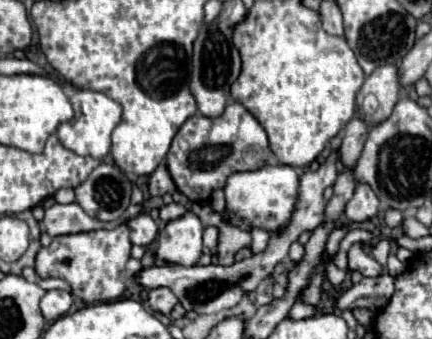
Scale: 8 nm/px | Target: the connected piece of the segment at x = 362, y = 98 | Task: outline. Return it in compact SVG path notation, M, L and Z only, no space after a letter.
M383 64L365 78L359 94L357 108L367 124L379 124L391 116L399 100L399 68L397 64Z

